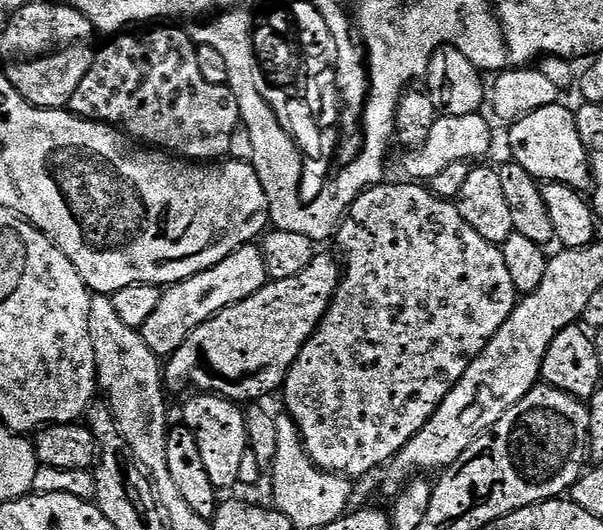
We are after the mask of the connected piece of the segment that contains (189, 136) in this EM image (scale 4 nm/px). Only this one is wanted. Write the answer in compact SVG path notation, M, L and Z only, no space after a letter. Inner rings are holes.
M152 25L147 29L137 30L133 35L128 35L130 33L120 33L112 39L100 52L96 55L96 60L92 63L92 68L85 70L83 74L79 76L79 83L76 88L73 89L70 96L68 96L67 110L71 111L72 114L80 116L82 119L94 119L98 123L107 123L117 129L122 128L125 135L131 137L133 140L139 141L141 144L147 145L152 149L159 149L168 152L170 155L175 155L185 161L220 161L225 158L224 155L228 151L228 146L232 143L232 134L235 133L236 129L241 126L240 115L236 108L236 101L231 90L227 91L227 86L220 86L218 84L210 84L204 77L202 73L199 72L199 67L196 64L196 50L192 40L189 38L186 30L181 29L176 25ZM142 41L148 41L150 43L150 53L144 51L144 45ZM146 63L152 63L148 67L148 71L152 69L152 75L144 75L146 79L142 79L140 73L136 73L136 67L144 67L146 69Z

